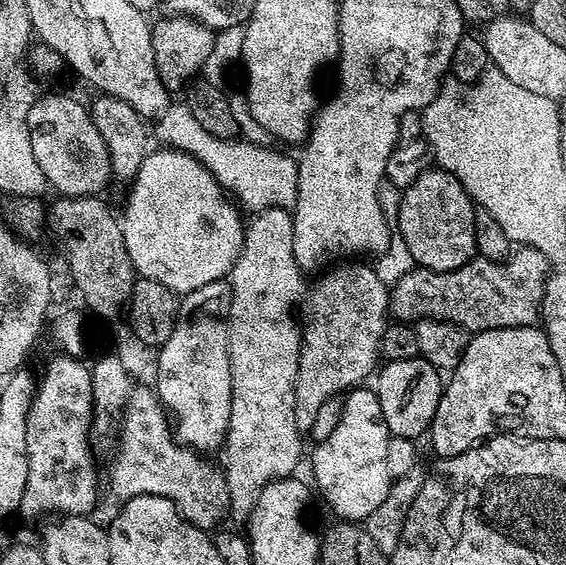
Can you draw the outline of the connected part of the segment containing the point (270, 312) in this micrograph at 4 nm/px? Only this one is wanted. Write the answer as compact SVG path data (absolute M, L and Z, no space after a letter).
M261 209L252 217L255 218L245 225L243 250L230 272L231 315L227 322L231 410L225 442L225 476L231 508L229 517L232 522L240 523L250 518L253 507L257 507L257 499L261 499L261 491L265 491L269 483L296 472L304 441L297 427L297 415L293 415L301 326L291 314L291 308L296 294L305 286L305 273L295 262L293 253L294 219L287 209Z

